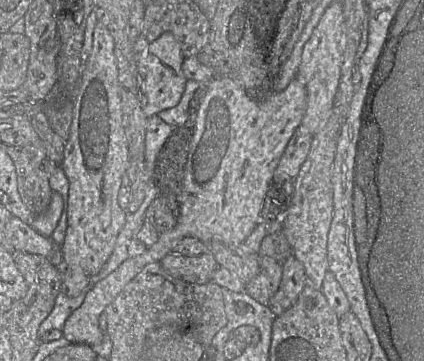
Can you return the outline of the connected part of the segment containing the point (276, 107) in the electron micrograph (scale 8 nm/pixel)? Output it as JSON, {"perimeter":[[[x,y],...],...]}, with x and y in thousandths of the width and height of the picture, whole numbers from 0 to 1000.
{"perimeter":[[[509,213],[495,224],[479,249],[479,271],[465,310],[460,366],[427,510],[425,590],[417,620],[401,640],[377,648],[370,670],[349,684],[342,701],[304,712],[252,767],[229,781],[210,803],[191,848],[156,886],[146,917],[149,931],[170,950],[236,953],[248,928],[233,906],[238,867],[344,734],[377,726],[384,712],[406,698],[427,662],[458,657],[483,676],[521,670],[540,684],[566,684],[599,640],[616,604],[620,560],[644,507],[646,476],[686,380],[710,346],[722,299],[722,244],[703,213],[691,219],[672,249],[639,252],[611,269],[590,263],[542,216]]]}

